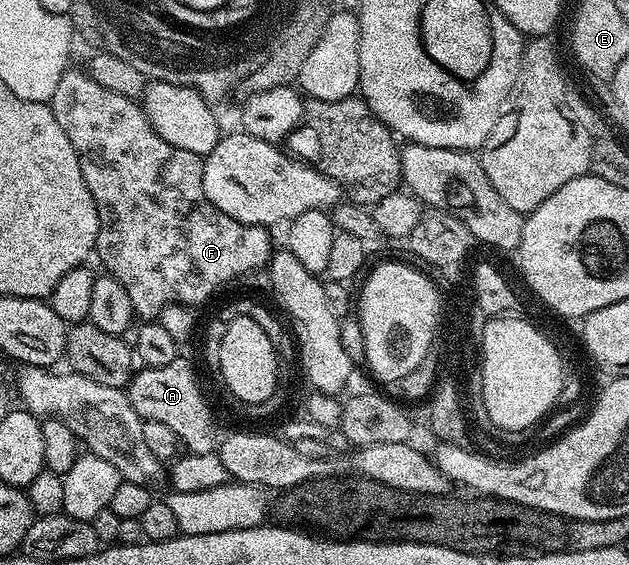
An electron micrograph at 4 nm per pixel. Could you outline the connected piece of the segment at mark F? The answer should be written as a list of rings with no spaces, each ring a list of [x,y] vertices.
[[[68,68],[67,72],[61,75],[61,83],[57,83],[57,91],[53,91],[49,104],[53,111],[53,119],[57,119],[57,123],[61,123],[61,131],[65,131],[65,135],[69,135],[69,143],[73,143],[73,151],[77,151],[77,159],[81,163],[81,175],[85,175],[85,183],[93,195],[93,203],[97,207],[99,216],[99,234],[95,240],[97,257],[103,260],[103,265],[107,268],[104,270],[110,276],[117,278],[121,287],[125,287],[125,291],[129,295],[129,303],[133,303],[136,318],[158,318],[159,312],[167,305],[200,307],[199,305],[205,304],[226,281],[227,284],[234,282],[235,278],[245,275],[249,271],[264,268],[270,262],[273,252],[271,237],[267,234],[270,232],[262,225],[241,223],[237,219],[225,215],[217,207],[213,207],[213,203],[209,203],[203,186],[203,158],[193,151],[181,151],[181,147],[173,147],[173,143],[165,143],[165,139],[161,139],[161,135],[157,135],[157,131],[153,131],[149,119],[143,114],[142,104],[136,98],[117,95],[117,91],[109,91],[109,87],[101,87],[101,83],[97,83],[84,70],[82,73],[81,70],[75,68]]]

